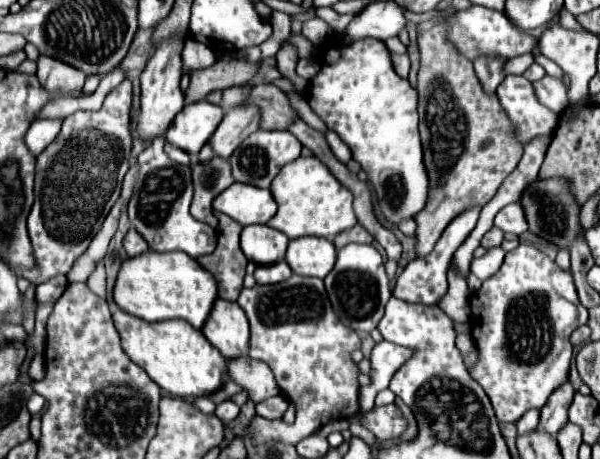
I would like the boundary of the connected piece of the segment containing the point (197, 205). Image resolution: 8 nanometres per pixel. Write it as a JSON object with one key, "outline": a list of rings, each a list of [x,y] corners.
{"outline":[[[213,157],[207,165],[193,165],[193,187],[195,197],[191,203],[191,215],[211,227],[217,227],[217,217],[213,215],[213,199],[233,183],[231,167],[227,159]]]}

